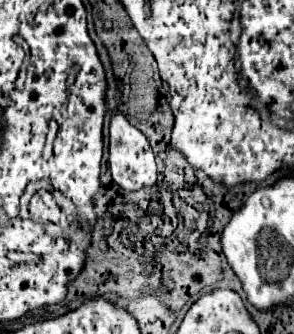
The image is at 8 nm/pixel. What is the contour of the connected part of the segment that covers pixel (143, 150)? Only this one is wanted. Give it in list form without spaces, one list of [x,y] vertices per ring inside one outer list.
[[[122,112],[112,114],[110,128],[112,128],[112,136],[110,136],[108,150],[110,150],[110,170],[112,170],[114,182],[124,190],[138,190],[138,188],[152,186],[156,182],[156,162],[154,162],[154,154],[148,144],[148,138],[138,128],[134,128],[124,118]]]

